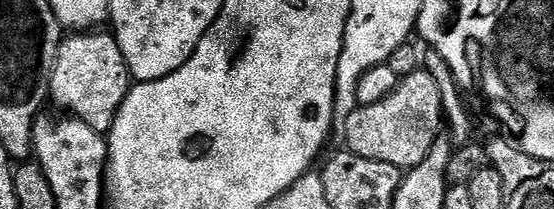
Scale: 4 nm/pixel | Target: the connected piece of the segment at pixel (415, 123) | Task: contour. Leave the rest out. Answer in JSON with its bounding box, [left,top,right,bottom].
[342,69,445,169]

